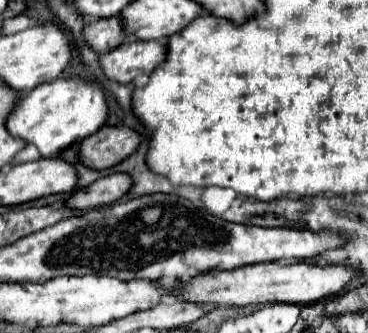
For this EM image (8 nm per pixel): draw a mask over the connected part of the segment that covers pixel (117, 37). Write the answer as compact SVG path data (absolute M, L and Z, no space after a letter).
M120 17L110 19L98 19L88 25L84 25L84 41L86 45L96 53L106 53L118 45L124 43Z

